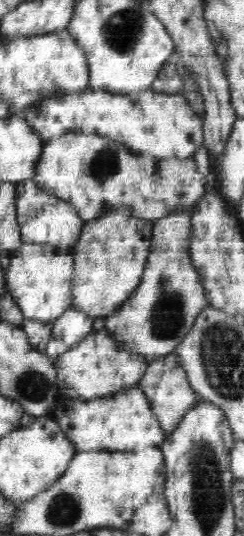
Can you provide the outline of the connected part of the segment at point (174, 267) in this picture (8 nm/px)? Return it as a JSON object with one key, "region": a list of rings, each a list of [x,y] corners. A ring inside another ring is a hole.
{"region":[[[177,210],[166,217],[151,221],[150,253],[141,278],[143,282],[135,288],[129,300],[104,318],[103,329],[119,342],[122,350],[129,350],[148,360],[174,352],[179,344],[177,340],[149,340],[149,338],[159,338],[167,334],[165,332],[167,318],[169,314],[173,314],[173,308],[177,308],[177,302],[179,308],[183,308],[183,328],[187,328],[187,331],[194,324],[198,314],[210,306],[206,297],[206,287],[190,259],[190,218],[189,212]]]}

